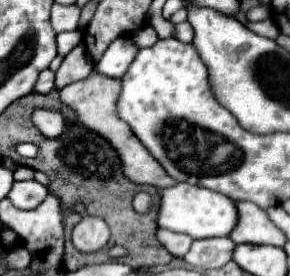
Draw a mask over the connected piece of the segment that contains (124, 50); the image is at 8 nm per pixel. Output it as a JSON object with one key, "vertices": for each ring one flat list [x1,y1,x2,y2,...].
{"vertices":[[128,36,116,38,108,46,108,50,104,52,102,58,96,62,96,70,104,76,122,78,124,72,128,70,128,66,132,64,136,52,138,52,138,48,134,46,134,42]]}

